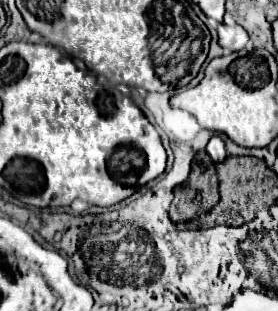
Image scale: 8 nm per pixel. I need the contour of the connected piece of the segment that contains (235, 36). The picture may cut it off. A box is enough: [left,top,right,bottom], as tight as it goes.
[218,24,248,52]

